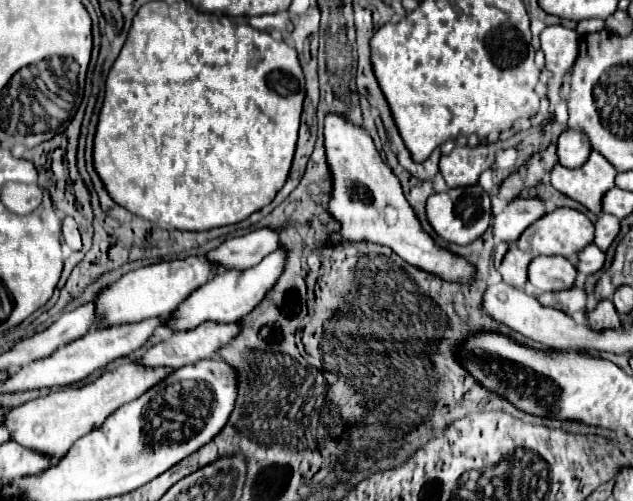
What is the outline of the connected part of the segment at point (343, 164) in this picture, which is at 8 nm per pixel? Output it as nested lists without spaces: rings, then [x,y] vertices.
[[[327,113],[323,123],[323,135],[325,135],[325,157],[329,173],[333,177],[333,191],[329,193],[327,213],[335,221],[339,221],[341,229],[347,231],[347,235],[351,235],[351,239],[347,239],[347,235],[343,235],[343,231],[339,229],[329,237],[325,245],[333,247],[345,241],[371,241],[377,245],[387,245],[407,263],[423,271],[435,273],[445,281],[471,283],[475,271],[473,265],[437,247],[433,239],[421,229],[415,213],[411,211],[411,205],[407,203],[401,191],[399,179],[383,163],[367,131],[361,125],[351,123],[341,113]]]

